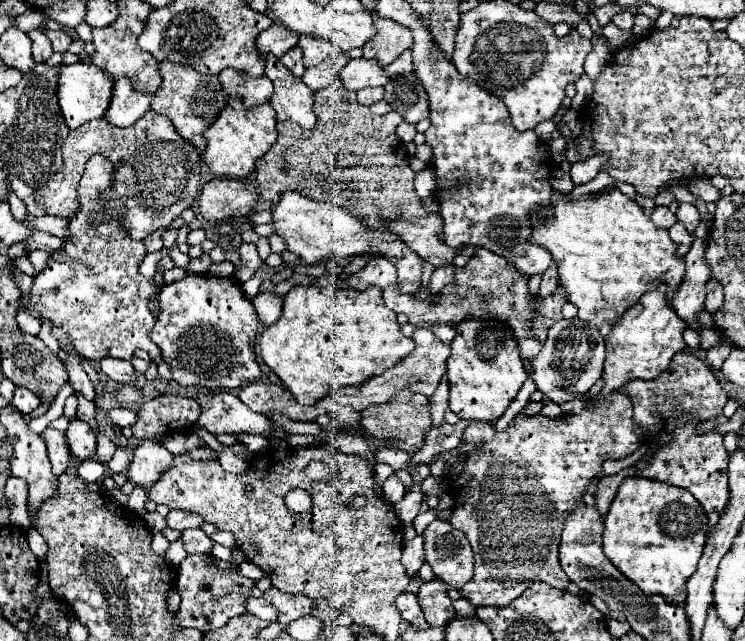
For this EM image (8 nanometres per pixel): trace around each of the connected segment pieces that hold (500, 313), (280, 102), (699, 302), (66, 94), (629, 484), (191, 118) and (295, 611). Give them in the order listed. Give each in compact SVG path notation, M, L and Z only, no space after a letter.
M476 249L474 257L464 267L456 269L454 283L442 287L442 291L438 293L440 299L434 307L432 307L434 297L428 297L422 301L422 299L416 299L414 295L404 295L396 283L396 267L392 267L392 263L388 263L388 259L384 259L384 257L370 259L364 269L360 269L358 273L354 273L350 277L348 285L354 287L356 291L364 291L364 287L368 287L368 285L382 287L384 301L392 311L404 313L408 317L408 323L412 323L416 327L432 329L434 335L436 335L436 327L454 327L456 323L460 323L464 319L492 319L494 317L512 329L516 343L520 347L520 359L524 359L524 361L538 355L538 351L544 345L548 329L552 327L552 323L562 319L562 305L566 303L564 287L556 287L556 291L552 295L546 295L546 297L538 297L538 295L530 297L528 295L526 305L520 305L518 303L518 271L516 271L516 267L512 267L512 263L508 263L506 259L502 259L500 255L496 255L488 249Z
M274 55L266 57L264 75L274 83L274 95L270 99L270 105L276 111L276 119L290 119L304 129L312 129L316 125L316 115L312 111L314 93L308 91L302 79L296 79L292 73L288 73L288 69Z
M696 237L690 253L684 257L686 275L672 301L674 311L698 333L700 333L702 325L698 323L696 317L698 317L698 311L704 309L706 283L708 283L708 279L712 279L712 267L708 267L708 263L704 263L704 249L706 249L706 239Z
M72 63L72 65L60 65L58 69L58 103L60 111L64 115L64 121L68 129L76 129L92 119L98 119L106 113L108 103L112 99L112 77L104 75L96 65L88 63Z
M626 477L620 485L608 515L604 517L604 553L622 571L634 585L638 585L648 595L662 595L668 603L684 603L686 599L686 581L698 567L702 555L704 537L708 533L708 515L700 503L684 489L672 487L646 477Z
M170 61L160 63L160 73L162 73L162 87L152 99L150 105L152 111L168 117L176 127L178 135L188 143L192 143L200 155L204 155L206 141L202 141L202 131L216 121L216 117L226 105L226 95L218 75L200 75L192 67L180 67Z
M270 587L268 591L264 591L262 597L276 607L276 611L280 613L278 621L282 625L290 625L292 621L296 621L304 615L320 615L324 625L332 625L332 621L334 621L334 619L330 619L326 609L322 611L320 607L316 607L314 601L308 599L306 595L288 595L288 593L278 591L276 587Z

